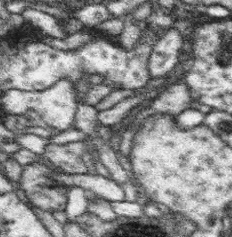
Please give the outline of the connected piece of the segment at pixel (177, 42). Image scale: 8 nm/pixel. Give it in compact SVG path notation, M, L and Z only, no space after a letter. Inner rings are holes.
M169 28L157 39L149 56L150 78L160 78L169 74L180 65L181 48L184 46L183 36L179 30Z

